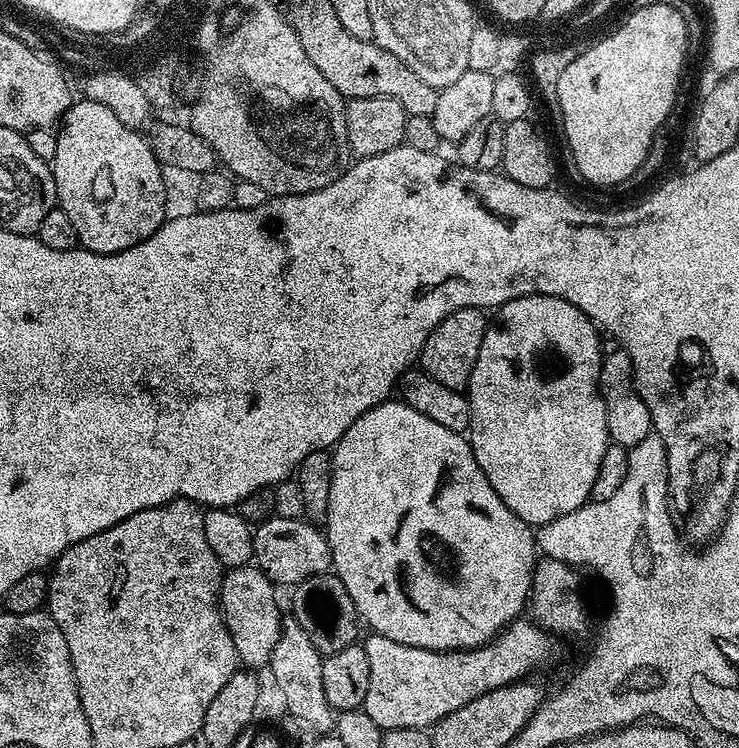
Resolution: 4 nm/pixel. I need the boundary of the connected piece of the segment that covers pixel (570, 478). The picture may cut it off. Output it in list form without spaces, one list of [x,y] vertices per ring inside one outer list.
[[[519,296],[501,304],[495,316],[482,338],[482,350],[478,350],[478,358],[474,362],[472,377],[466,389],[470,406],[470,422],[466,433],[468,445],[474,450],[474,458],[478,458],[478,466],[482,466],[482,474],[490,478],[490,486],[494,486],[498,498],[502,498],[502,502],[506,502],[506,506],[514,510],[518,518],[530,525],[539,526],[546,522],[554,522],[554,518],[562,518],[562,514],[570,514],[570,510],[578,510],[589,503],[594,478],[598,478],[598,466],[602,466],[602,454],[606,454],[610,443],[606,426],[606,406],[600,393],[601,333],[591,318],[582,314],[582,310],[578,310],[578,306],[557,296]]]

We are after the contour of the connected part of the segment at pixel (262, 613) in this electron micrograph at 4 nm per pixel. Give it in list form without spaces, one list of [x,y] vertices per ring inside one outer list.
[[[252,564],[227,569],[220,581],[220,612],[224,616],[224,625],[236,647],[239,663],[252,670],[263,669],[269,663],[280,638],[282,621],[275,591],[277,589],[268,575]]]

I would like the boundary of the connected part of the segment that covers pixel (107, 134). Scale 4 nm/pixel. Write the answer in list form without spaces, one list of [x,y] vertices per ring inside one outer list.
[[[83,98],[73,103],[59,125],[56,138],[58,150],[54,150],[54,158],[50,162],[56,203],[66,218],[70,218],[79,247],[87,248],[89,252],[109,256],[138,246],[150,238],[154,230],[161,228],[169,215],[168,188],[164,185],[165,169],[152,153],[151,143],[140,135],[137,129],[127,128],[118,122],[118,114],[114,114],[114,110],[106,110],[106,106]]]

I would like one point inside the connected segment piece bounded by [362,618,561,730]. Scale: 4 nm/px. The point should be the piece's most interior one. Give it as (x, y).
(409, 686)

